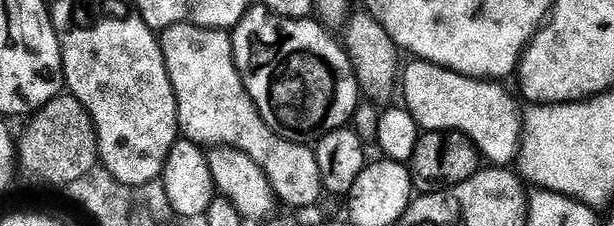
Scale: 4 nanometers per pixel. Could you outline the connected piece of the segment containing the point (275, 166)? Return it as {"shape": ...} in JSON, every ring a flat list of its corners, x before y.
{"shape":[[173,24,170,28,161,29,160,43,164,62,168,70,168,78,174,87,176,102,178,103,178,122,180,132,187,141,199,146,225,146,242,151,258,163,267,174,275,195,284,203,291,204,294,208,305,210,319,203,322,196,321,168,315,156,313,147,305,148,302,142,295,142,285,135,279,134,268,121,263,118,254,99,242,81,242,75,234,61,234,47,230,41,231,33,223,30,221,34,210,34,210,28,203,28,200,24]]}

